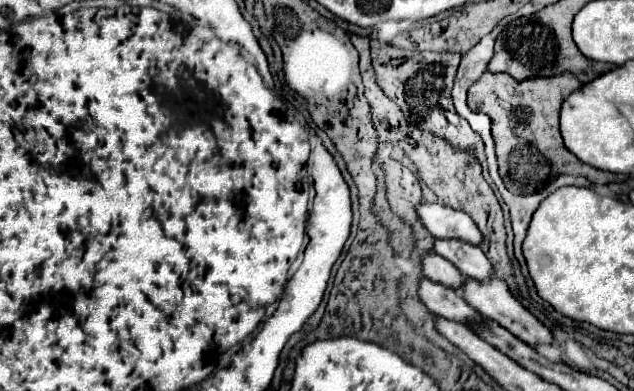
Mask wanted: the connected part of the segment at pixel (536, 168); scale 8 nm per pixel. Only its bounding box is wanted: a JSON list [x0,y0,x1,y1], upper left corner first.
[469,71,615,195]

